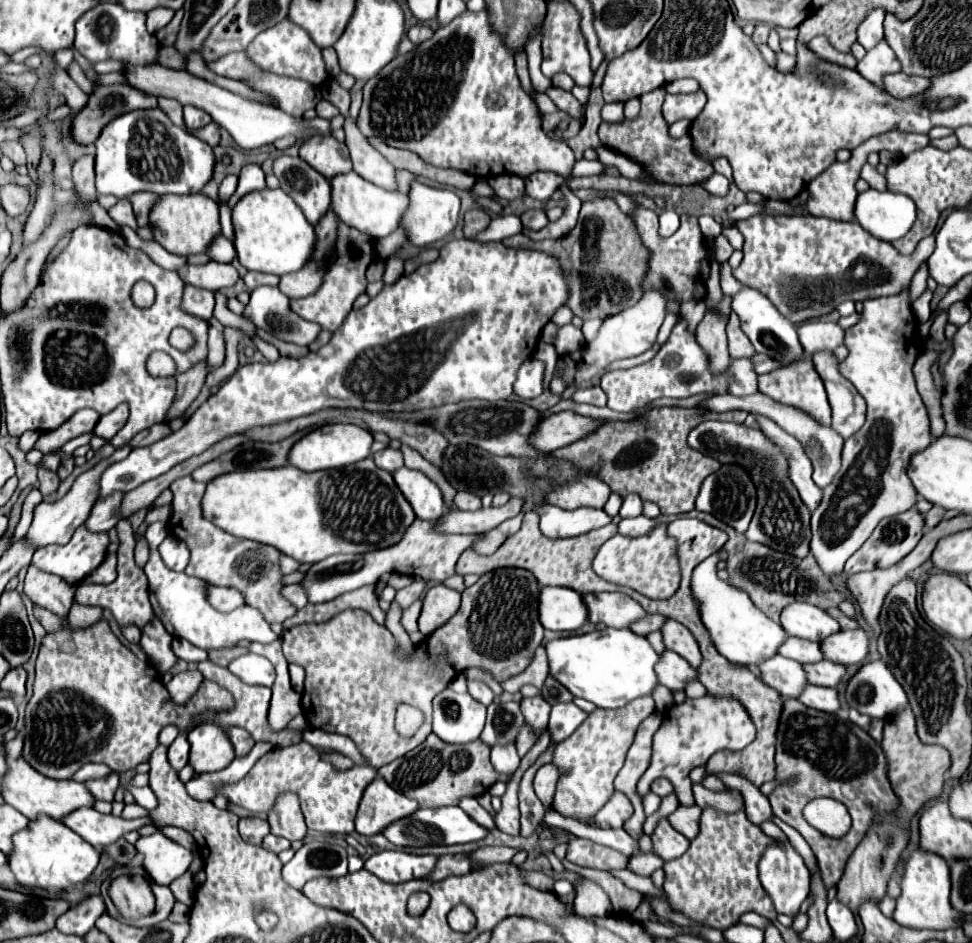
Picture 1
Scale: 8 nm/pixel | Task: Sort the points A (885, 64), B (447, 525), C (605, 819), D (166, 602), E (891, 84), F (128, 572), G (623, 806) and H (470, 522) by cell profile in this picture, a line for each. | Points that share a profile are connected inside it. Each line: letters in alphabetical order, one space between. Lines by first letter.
A
B H
C G
D
E
F

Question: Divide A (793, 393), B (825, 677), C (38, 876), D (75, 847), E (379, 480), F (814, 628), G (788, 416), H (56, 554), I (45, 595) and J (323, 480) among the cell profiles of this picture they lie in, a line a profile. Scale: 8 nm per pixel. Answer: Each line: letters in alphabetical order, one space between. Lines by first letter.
A
B
C D
E J
F
G
H
I

